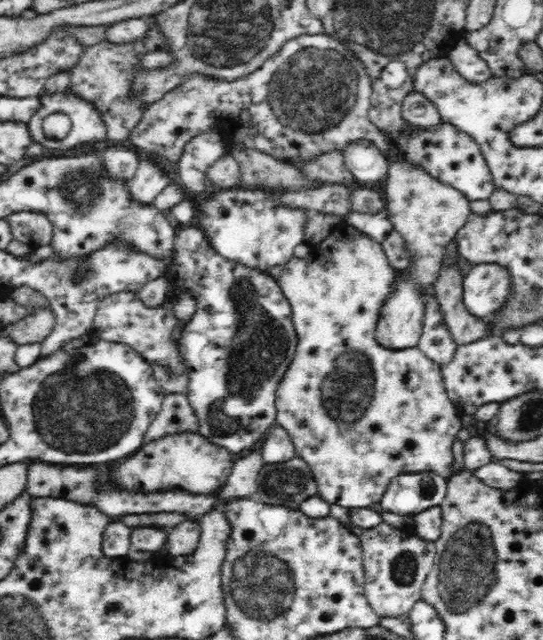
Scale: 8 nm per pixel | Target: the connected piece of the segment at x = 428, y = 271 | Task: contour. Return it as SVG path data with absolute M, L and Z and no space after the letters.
M407 160L388 162L388 175L384 193L386 215L401 233L412 263L403 277L397 272L395 291L388 296L380 310L375 336L377 342L393 352L410 351L418 346L423 328L425 303L423 292L434 290L440 271L443 269L445 246L457 236L472 213L470 200L456 188L433 178L420 166Z

